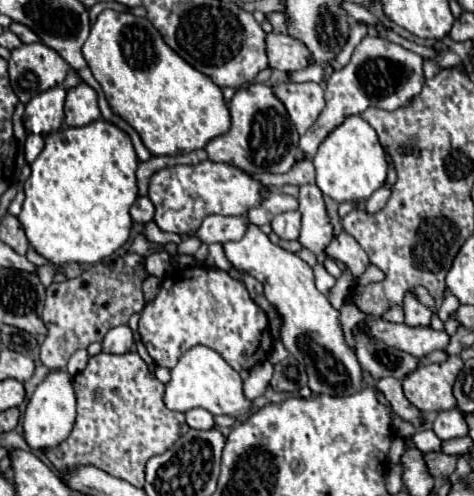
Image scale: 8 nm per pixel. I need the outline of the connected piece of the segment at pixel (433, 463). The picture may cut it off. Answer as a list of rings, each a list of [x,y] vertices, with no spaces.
[[[427,452],[425,462],[427,462],[429,472],[433,472],[433,478],[443,480],[453,474],[455,464],[457,464],[457,456],[447,456],[441,452]]]

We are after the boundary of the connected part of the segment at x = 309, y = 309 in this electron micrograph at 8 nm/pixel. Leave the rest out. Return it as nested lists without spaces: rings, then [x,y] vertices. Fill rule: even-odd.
[[[249,224],[245,236],[237,242],[225,242],[223,250],[235,268],[255,276],[265,286],[267,300],[277,308],[283,318],[281,340],[285,348],[305,364],[309,388],[325,394],[353,394],[361,390],[361,366],[355,354],[345,346],[339,326],[339,312],[329,304],[313,282],[313,270],[297,254],[273,244],[259,226]]]

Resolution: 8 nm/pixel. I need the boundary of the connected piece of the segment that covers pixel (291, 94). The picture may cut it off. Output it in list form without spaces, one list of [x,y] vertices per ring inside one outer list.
[[[281,82],[273,86],[277,98],[285,104],[295,128],[299,134],[305,134],[315,122],[317,116],[325,108],[325,98],[323,98],[323,86],[315,82],[305,82],[305,84],[291,84],[291,82]]]

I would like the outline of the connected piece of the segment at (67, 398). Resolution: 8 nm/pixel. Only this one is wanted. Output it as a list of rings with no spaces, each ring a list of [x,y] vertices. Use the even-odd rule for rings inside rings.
[[[57,370],[57,372],[49,372],[45,376],[45,380],[35,388],[33,396],[29,398],[29,404],[25,408],[23,414],[23,436],[27,440],[27,444],[33,450],[43,450],[43,448],[51,448],[57,446],[59,442],[63,442],[69,432],[73,430],[77,412],[75,412],[77,400],[75,400],[75,392],[73,392],[73,376],[65,370]]]

